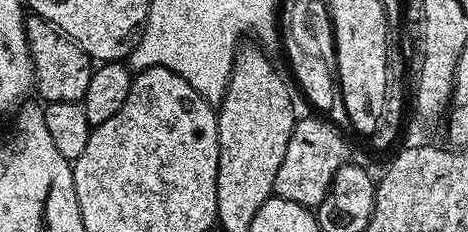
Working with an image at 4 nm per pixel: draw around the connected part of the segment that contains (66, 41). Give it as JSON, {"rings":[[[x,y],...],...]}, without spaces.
{"rings":[[[30,16],[25,19],[27,48],[31,54],[31,64],[34,66],[34,83],[36,94],[43,103],[48,102],[81,102],[88,92],[88,80],[92,73],[92,60],[80,48],[80,44],[64,33],[56,24],[47,18]]]}

